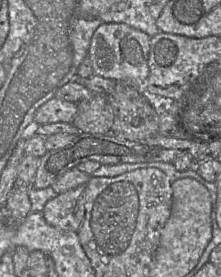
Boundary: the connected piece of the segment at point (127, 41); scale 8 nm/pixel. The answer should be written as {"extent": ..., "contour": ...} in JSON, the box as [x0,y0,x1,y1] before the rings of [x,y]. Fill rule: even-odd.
{"extent":[88,23,150,87],"contour":[[[124,23],[101,24],[94,31],[88,50],[94,74],[143,87],[149,75],[150,39],[145,32]]]}

